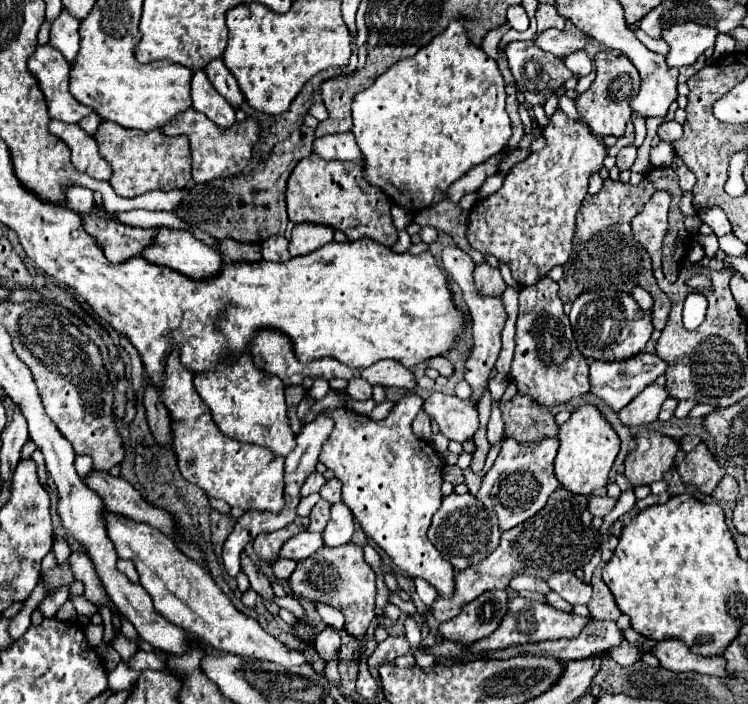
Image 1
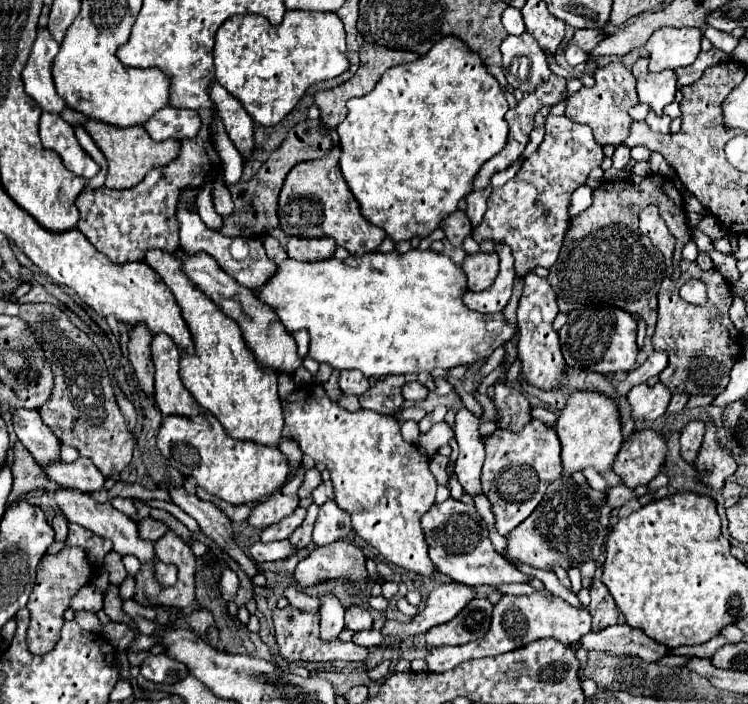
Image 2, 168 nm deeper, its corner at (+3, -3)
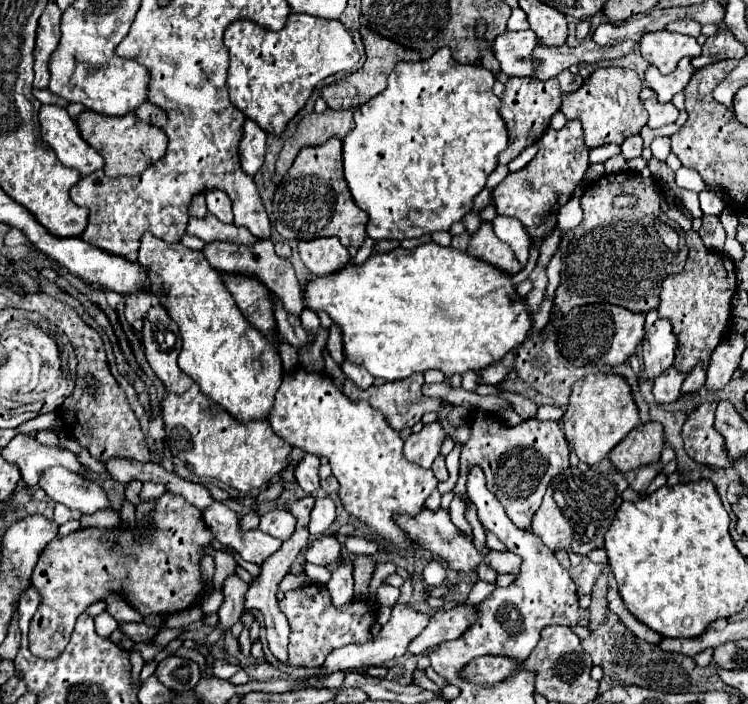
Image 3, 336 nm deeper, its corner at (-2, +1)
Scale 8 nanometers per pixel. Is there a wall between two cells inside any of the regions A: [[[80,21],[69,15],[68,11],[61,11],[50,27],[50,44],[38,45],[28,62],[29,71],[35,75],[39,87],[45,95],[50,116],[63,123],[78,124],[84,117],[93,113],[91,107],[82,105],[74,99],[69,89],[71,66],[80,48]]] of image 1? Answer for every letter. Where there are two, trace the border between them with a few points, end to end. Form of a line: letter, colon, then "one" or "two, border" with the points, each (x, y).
A: two, border (50, 43), (60, 54), (71, 65)

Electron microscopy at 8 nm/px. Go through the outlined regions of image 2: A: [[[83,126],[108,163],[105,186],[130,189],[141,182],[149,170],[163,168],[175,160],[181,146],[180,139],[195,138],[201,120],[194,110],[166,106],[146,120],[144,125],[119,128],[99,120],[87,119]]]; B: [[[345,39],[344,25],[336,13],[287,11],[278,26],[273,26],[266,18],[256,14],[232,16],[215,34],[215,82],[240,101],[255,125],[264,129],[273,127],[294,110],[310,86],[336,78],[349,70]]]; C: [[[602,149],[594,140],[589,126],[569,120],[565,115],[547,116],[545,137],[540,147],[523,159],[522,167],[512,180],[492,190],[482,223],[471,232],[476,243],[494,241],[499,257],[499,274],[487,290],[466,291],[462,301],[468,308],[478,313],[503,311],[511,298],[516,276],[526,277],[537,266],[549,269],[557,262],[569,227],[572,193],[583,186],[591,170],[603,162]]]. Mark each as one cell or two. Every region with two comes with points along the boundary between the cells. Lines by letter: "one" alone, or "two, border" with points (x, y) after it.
A: two, border (143, 125), (142, 127), (145, 131), (156, 141), (169, 138), (179, 141)
B: one
C: two, border (494, 242), (503, 241), (510, 248), (510, 253), (514, 260), (514, 270), (517, 275)

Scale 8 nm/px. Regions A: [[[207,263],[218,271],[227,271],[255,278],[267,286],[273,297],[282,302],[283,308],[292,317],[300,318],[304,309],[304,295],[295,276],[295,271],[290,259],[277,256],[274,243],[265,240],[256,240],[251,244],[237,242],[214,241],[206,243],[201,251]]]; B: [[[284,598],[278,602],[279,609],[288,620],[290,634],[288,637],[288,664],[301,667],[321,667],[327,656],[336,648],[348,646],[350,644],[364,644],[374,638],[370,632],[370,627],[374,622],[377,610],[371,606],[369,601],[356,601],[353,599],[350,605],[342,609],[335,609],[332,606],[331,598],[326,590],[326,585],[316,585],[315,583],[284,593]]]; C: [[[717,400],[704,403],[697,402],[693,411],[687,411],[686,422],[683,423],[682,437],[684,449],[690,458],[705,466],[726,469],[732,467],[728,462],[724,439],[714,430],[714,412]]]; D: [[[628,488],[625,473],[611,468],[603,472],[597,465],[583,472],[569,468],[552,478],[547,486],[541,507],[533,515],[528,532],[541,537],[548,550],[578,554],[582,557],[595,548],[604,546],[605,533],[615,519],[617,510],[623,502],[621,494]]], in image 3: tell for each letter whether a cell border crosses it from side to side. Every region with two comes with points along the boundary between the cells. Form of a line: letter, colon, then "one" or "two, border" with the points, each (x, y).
A: one
B: one
C: one
D: one

